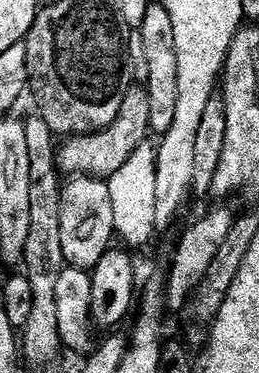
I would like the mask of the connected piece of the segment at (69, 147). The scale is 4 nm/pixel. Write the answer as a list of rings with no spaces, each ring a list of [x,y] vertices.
[[[142,85],[135,86],[122,95],[121,112],[109,128],[95,134],[77,134],[66,139],[59,150],[58,169],[67,176],[110,176],[137,152],[142,142],[148,141],[151,130],[149,96]]]

